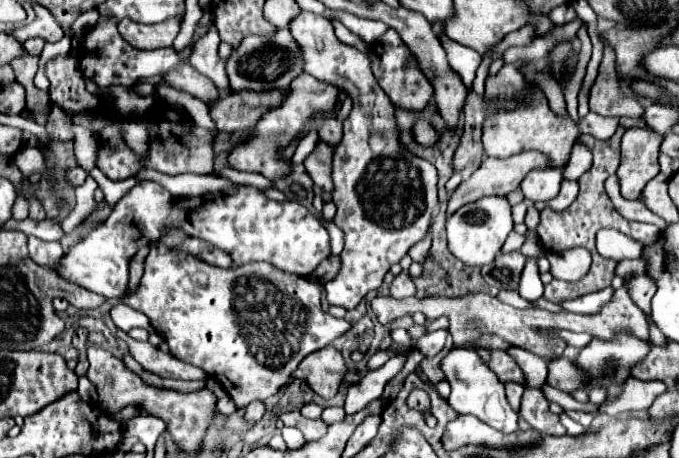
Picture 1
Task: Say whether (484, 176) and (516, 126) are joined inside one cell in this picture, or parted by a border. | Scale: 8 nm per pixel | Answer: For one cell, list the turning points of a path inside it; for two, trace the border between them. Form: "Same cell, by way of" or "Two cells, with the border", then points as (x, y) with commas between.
Two cells, with the border (487, 156), (490, 158), (506, 159), (522, 152), (538, 151), (538, 154), (546, 155), (546, 158), (548, 158), (549, 168)

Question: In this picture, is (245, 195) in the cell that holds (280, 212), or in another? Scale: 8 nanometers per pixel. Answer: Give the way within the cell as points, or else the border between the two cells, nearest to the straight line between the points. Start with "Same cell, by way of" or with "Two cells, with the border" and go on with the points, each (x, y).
Same cell, by way of (268, 212)

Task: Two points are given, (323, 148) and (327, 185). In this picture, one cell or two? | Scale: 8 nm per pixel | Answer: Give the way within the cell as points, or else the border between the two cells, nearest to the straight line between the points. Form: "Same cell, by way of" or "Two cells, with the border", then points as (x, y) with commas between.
Same cell, by way of (326, 167)

